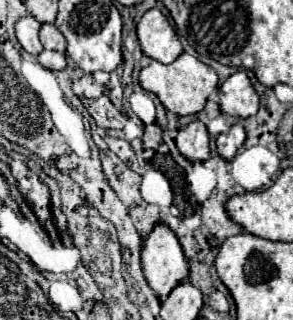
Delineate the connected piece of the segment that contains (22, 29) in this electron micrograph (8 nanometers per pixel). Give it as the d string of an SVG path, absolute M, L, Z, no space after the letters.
M24 16L18 20L16 24L16 38L18 38L18 44L32 56L38 56L44 46L40 44L40 38L38 38L38 30L40 30L40 22L34 20L32 16Z

